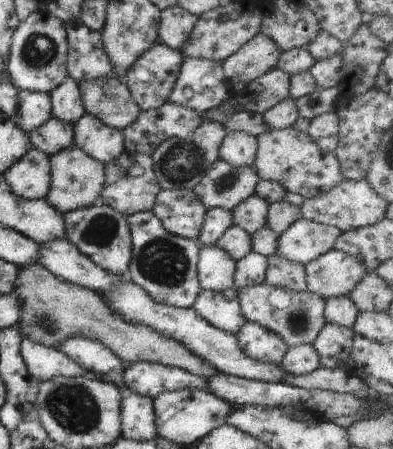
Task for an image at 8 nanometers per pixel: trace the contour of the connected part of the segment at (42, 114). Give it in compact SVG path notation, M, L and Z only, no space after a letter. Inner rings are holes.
M19 89L16 108L18 108L18 116L20 116L16 124L26 134L40 128L42 124L46 124L52 118L50 95L43 92Z

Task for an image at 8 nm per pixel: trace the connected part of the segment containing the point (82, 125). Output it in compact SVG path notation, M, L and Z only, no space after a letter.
M90 114L81 116L80 120L73 124L73 130L74 144L102 164L112 163L126 151L122 131L106 126L99 118Z

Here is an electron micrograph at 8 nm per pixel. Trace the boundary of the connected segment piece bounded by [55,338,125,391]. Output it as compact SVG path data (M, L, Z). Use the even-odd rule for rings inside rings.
M68 338L64 344L58 344L55 348L71 358L80 368L94 372L96 376L104 376L102 382L114 384L119 391L124 385L123 361L98 340L90 338Z

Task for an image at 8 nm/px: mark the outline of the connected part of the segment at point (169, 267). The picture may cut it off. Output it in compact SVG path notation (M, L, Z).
M142 211L127 216L130 230L132 260L127 278L158 303L178 308L191 308L198 298L201 286L197 276L200 247L195 240L188 240L164 230L152 211Z

